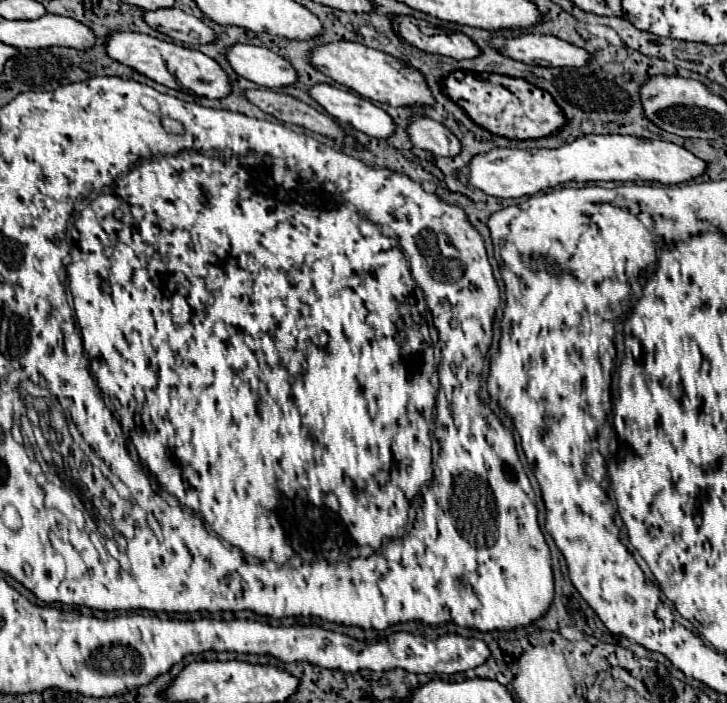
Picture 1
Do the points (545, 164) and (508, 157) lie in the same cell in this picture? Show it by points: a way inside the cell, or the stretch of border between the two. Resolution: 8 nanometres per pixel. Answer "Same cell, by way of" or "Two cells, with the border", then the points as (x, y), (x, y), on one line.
Same cell, by way of (527, 167)

